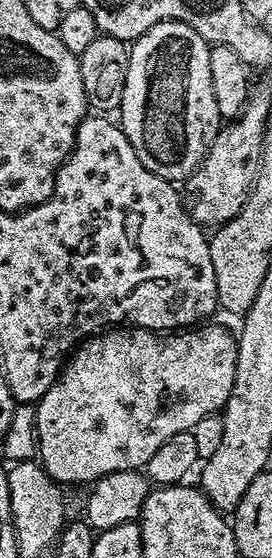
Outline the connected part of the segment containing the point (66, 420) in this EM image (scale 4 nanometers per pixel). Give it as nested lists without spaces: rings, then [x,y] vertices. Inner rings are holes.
[[[213,323],[193,326],[176,334],[113,326],[82,340],[66,359],[51,390],[36,403],[37,451],[47,475],[61,486],[89,486],[113,471],[144,469],[151,454],[155,454],[167,438],[190,431],[199,418],[220,413],[233,389],[237,341],[234,333]]]

